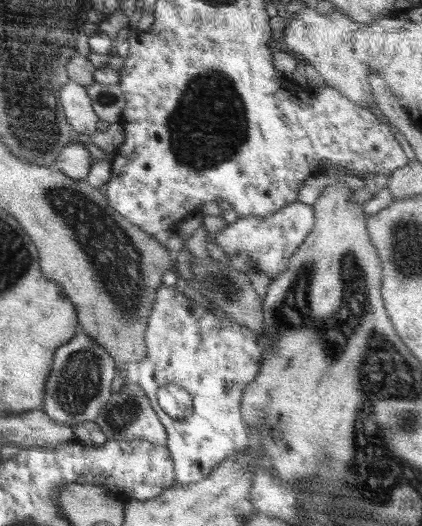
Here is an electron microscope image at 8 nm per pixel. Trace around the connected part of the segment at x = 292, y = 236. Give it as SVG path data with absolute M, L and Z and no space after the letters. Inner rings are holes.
M295 202L289 204L280 212L264 219L239 217L236 222L227 224L226 229L222 229L219 233L207 233L207 240L215 241L228 256L234 254L234 252L246 250L252 256L254 266L267 273L271 280L273 280L280 276L288 267L290 256L298 249L302 241L306 239L313 224L313 207Z

